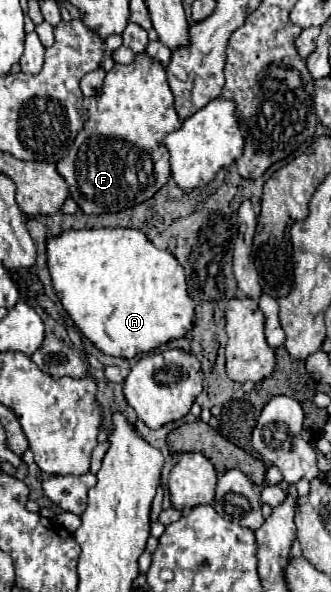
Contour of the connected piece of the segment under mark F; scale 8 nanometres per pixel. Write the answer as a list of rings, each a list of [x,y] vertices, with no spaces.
[[[139,53],[129,65],[113,65],[113,69],[107,71],[101,95],[83,99],[83,115],[85,115],[85,127],[77,135],[69,155],[57,163],[57,169],[65,177],[71,197],[85,213],[101,215],[101,213],[123,211],[127,207],[147,201],[167,183],[171,173],[169,173],[169,151],[165,149],[163,137],[171,131],[177,131],[181,127],[181,119],[177,117],[177,111],[173,107],[173,93],[167,85],[165,67],[159,61],[155,61],[147,53]]]

